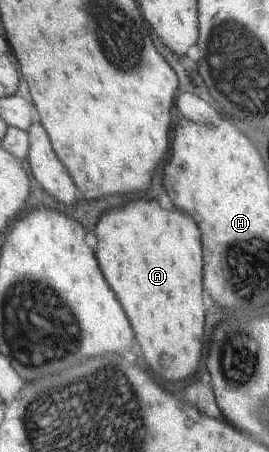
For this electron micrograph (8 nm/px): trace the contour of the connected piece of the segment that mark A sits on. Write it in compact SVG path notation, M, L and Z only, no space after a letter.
M134 200L124 208L108 212L98 226L100 250L98 258L106 268L106 278L122 300L122 308L134 320L138 344L144 360L164 382L178 382L190 378L202 354L204 338L204 302L202 302L202 246L200 230L194 220L178 210L164 210L156 200Z

